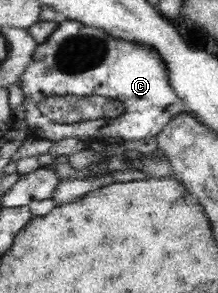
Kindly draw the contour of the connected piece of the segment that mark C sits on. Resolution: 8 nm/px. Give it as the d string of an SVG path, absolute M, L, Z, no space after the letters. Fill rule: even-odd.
M62 18L58 20L57 30L52 36L38 44L31 64L19 76L18 82L24 92L29 137L52 142L91 136L91 132L131 141L151 138L157 136L161 129L169 127L176 114L188 112L187 105L176 98L171 86L168 86L167 65L151 48L112 39L103 30ZM65 95L101 95L119 100L124 104L124 112L115 119L97 119L91 120L91 124L79 124L79 128L75 128L75 124L67 126L47 120L40 112L39 104L48 96Z

